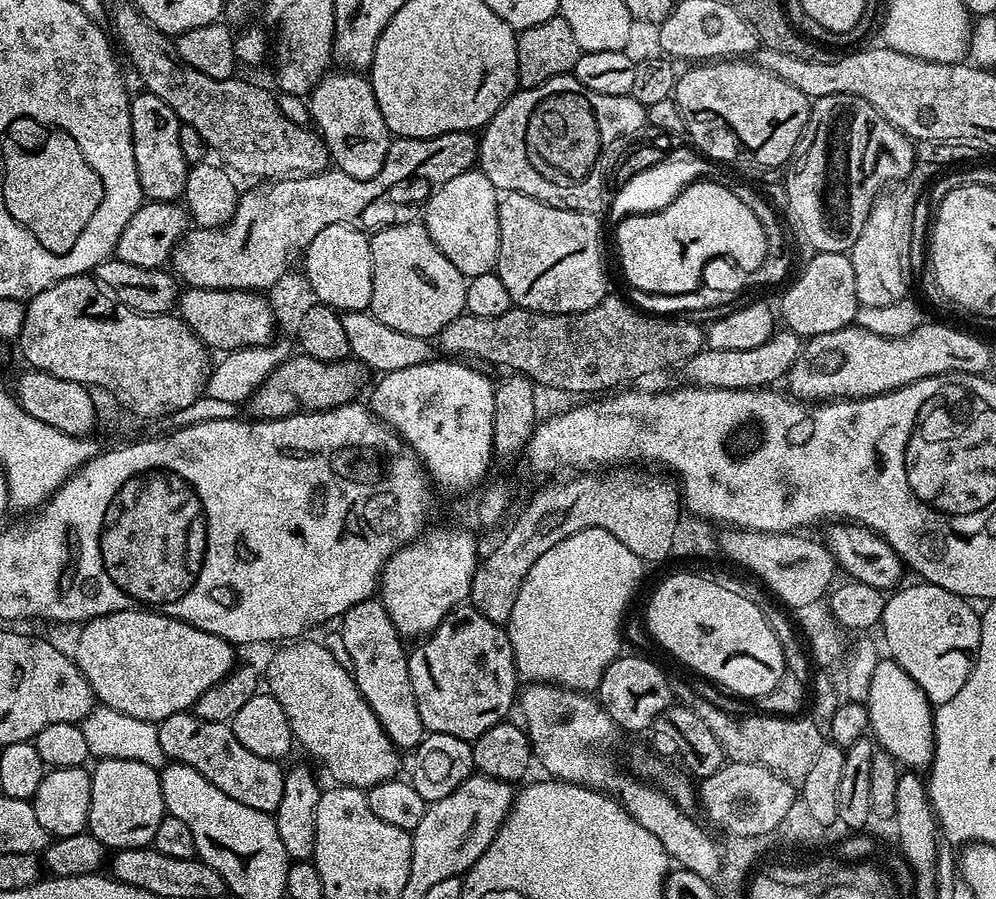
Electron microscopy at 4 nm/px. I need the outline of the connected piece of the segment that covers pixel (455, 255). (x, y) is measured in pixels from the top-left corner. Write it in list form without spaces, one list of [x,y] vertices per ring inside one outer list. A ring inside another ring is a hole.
[[[469,170],[450,178],[428,197],[422,212],[424,229],[430,234],[434,246],[458,266],[466,278],[493,271],[500,249],[500,201],[498,189],[486,174]]]

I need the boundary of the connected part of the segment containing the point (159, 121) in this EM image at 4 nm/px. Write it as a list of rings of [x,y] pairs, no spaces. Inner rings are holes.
[[[140,90],[130,100],[132,110],[132,141],[134,142],[134,166],[138,166],[138,182],[145,197],[152,202],[176,202],[184,195],[188,177],[188,159],[182,154],[180,119],[162,98]]]

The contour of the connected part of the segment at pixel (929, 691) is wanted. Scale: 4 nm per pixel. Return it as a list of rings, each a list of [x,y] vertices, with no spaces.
[[[915,583],[893,591],[884,601],[882,629],[888,643],[887,655],[914,678],[929,704],[943,706],[970,678],[980,645],[980,616],[965,597],[942,590],[942,586]]]

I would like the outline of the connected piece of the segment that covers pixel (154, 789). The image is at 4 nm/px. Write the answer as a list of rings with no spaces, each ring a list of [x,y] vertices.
[[[130,758],[97,759],[94,765],[96,769],[93,767],[90,772],[92,785],[90,786],[90,814],[87,831],[94,838],[98,838],[98,842],[102,842],[108,850],[149,847],[158,830],[158,822],[162,822],[166,814],[160,772],[151,768],[146,762]]]

